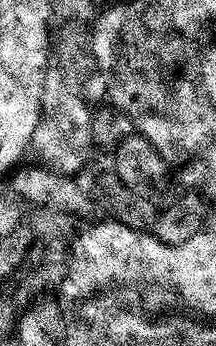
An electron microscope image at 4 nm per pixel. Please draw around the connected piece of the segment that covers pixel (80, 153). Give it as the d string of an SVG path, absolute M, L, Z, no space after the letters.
M57 65L47 66L42 90L42 108L36 121L36 129L30 138L32 151L38 154L37 162L55 173L73 176L90 159L95 150L92 137L92 107L85 103L64 81L62 69Z

